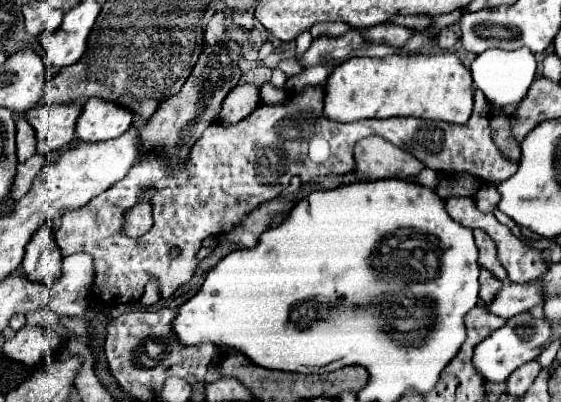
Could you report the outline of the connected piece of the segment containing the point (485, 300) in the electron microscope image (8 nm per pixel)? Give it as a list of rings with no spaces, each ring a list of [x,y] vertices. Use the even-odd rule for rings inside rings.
[[[485,267],[481,269],[479,283],[481,283],[481,303],[489,305],[497,297],[497,293],[501,291],[503,283],[497,277],[493,277],[493,273],[489,273]]]

